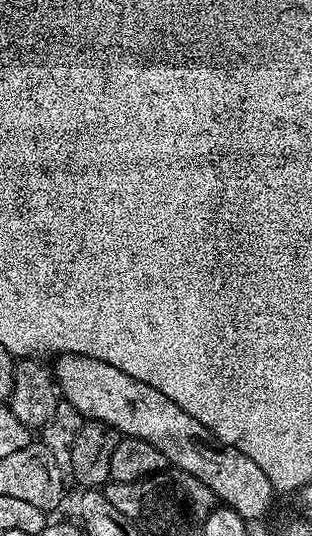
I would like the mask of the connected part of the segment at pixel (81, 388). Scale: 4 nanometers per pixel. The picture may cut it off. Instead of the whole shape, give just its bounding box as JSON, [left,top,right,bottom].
[54,353,274,519]

